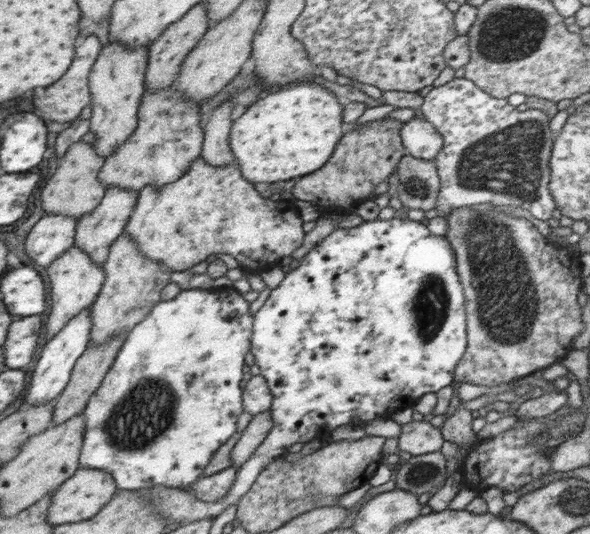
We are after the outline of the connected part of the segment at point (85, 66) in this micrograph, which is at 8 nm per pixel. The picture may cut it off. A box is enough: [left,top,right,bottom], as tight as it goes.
[36,36,103,123]

